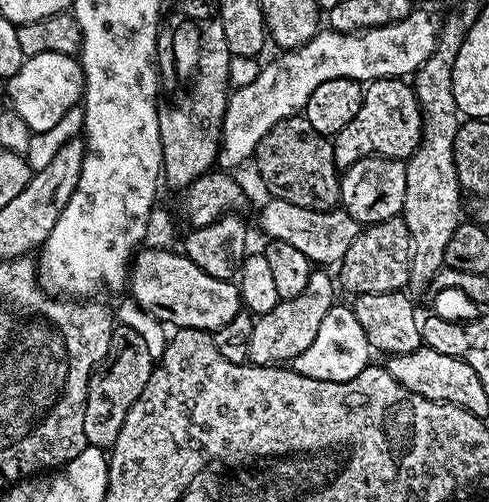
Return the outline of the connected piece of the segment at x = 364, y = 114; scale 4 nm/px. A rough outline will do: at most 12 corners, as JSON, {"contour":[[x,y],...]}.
{"contour":[[412,84],[364,86],[334,133],[338,170],[364,157],[408,159],[423,119]]}

